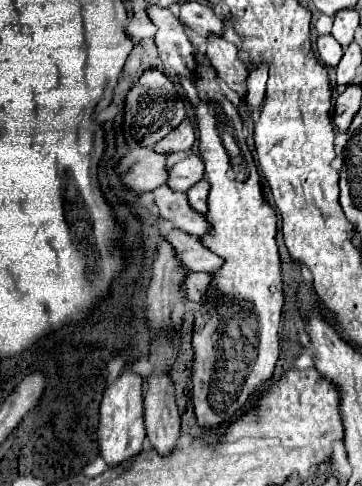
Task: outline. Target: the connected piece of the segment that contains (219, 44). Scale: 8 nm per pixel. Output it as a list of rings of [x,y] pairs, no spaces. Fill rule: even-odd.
[[[209,37],[205,45],[209,63],[217,69],[217,75],[233,89],[239,97],[245,97],[245,77],[249,75],[247,65],[239,59],[237,47],[225,37]]]

